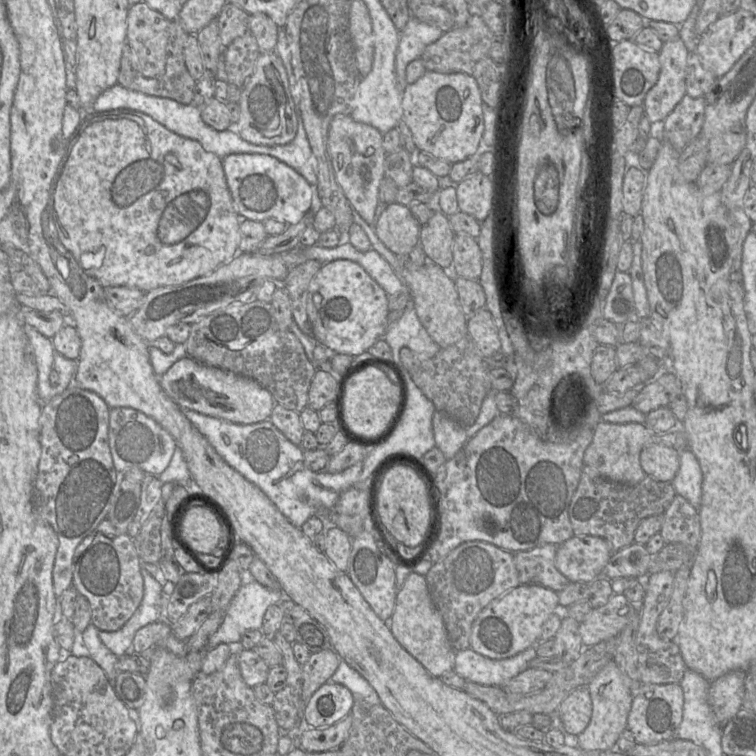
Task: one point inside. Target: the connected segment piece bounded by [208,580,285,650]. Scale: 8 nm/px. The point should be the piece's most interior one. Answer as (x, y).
(246, 610)

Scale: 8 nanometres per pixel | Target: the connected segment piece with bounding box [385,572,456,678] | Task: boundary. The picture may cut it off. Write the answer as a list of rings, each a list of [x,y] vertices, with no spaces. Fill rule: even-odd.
[[[411,572],[396,595],[392,616],[385,621],[398,643],[437,678],[454,669],[455,650],[448,638],[442,615],[436,608],[425,576]]]

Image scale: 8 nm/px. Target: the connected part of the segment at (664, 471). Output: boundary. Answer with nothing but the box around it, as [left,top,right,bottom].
[640,444,680,482]

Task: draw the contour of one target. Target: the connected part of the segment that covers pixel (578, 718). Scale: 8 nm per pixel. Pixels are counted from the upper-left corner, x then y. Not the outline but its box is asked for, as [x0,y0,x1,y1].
[556,686,593,737]

